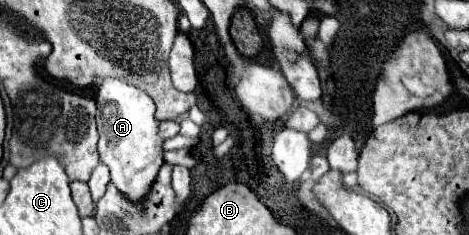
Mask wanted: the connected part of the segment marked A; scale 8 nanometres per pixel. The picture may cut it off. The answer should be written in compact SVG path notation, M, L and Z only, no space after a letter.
M105 78L97 86L97 130L99 130L99 156L111 170L111 182L133 202L139 202L153 184L161 164L163 164L163 138L159 132L159 122L155 120L155 104L147 92L139 90L117 78Z

